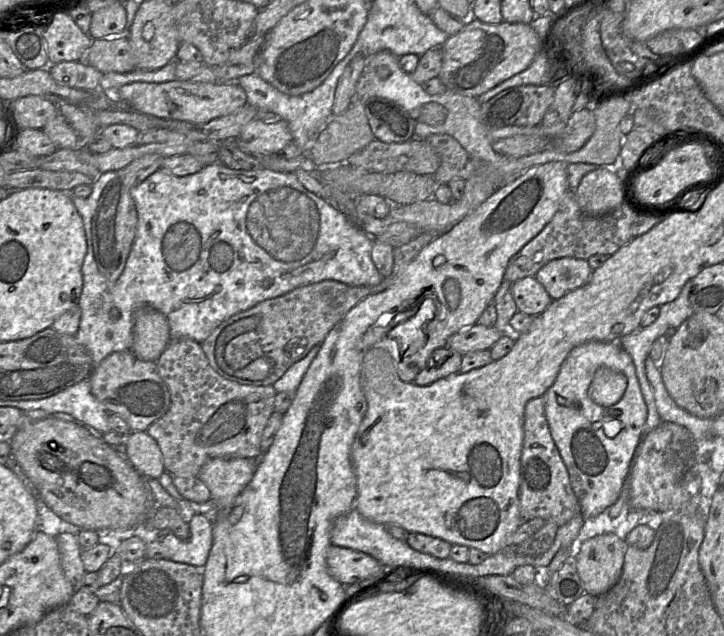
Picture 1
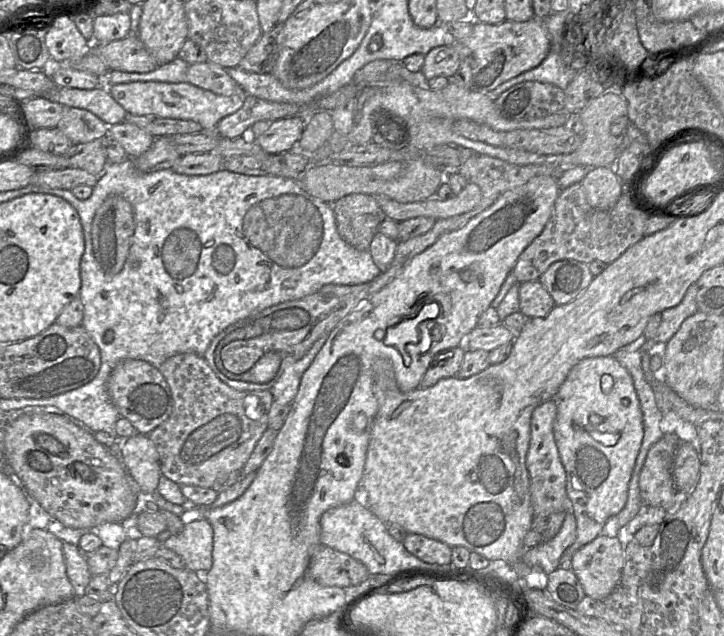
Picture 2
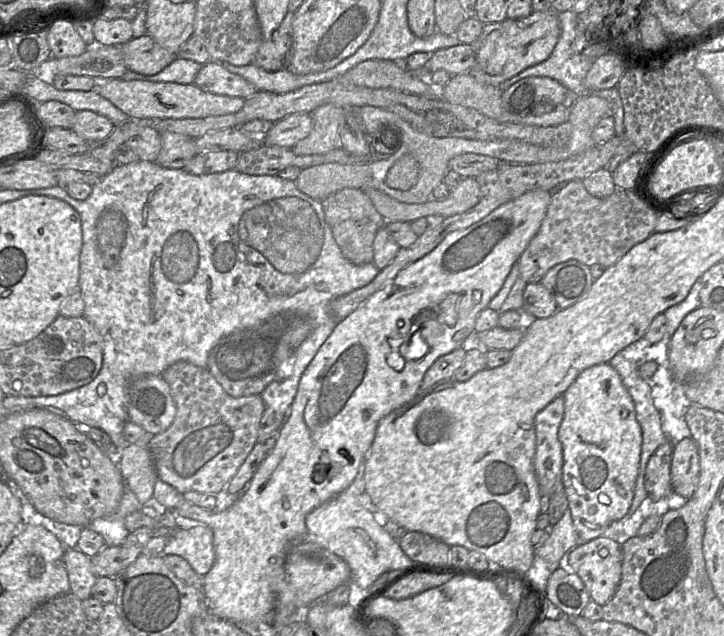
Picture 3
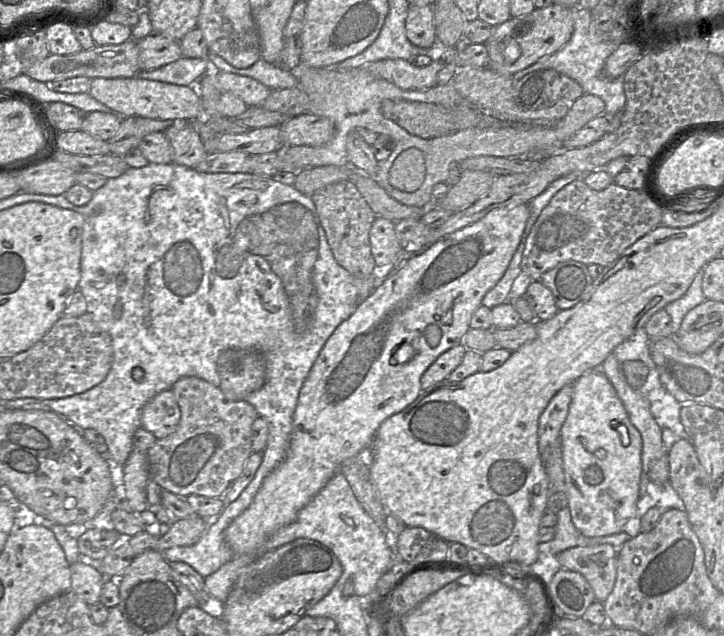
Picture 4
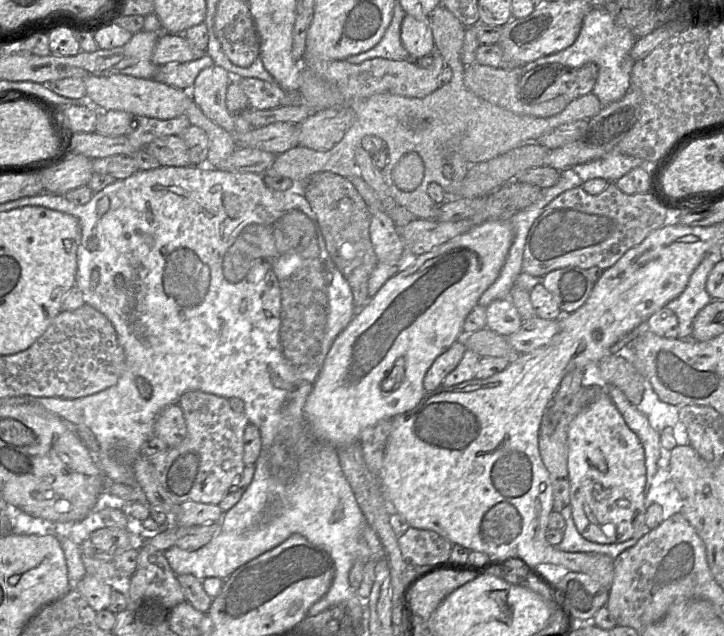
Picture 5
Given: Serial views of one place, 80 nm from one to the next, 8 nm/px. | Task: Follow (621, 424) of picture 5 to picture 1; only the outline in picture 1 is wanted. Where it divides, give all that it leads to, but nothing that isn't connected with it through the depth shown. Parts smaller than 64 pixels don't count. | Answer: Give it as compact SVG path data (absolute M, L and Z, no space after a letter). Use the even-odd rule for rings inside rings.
M619 341L587 342L576 346L542 397L549 430L567 468L572 490L581 508L580 515L584 519L594 518L618 500L647 419L647 407L632 358L621 348ZM600 367L616 370L627 378L623 397L612 406L600 406L588 394L594 374ZM613 419L621 422L622 429L615 437L608 438L604 424Z

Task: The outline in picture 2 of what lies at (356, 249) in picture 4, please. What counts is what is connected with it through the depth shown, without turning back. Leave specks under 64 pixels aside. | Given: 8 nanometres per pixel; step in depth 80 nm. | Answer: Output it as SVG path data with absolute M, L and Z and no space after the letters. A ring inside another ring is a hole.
M353 193L332 203L337 231L341 238L358 250L369 250L378 226L386 218L370 194Z

